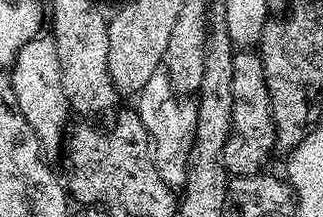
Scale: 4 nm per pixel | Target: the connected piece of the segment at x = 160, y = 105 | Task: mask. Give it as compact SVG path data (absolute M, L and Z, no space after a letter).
M160 69L153 73L153 77L149 77L145 89L139 91L133 107L139 112L143 122L142 130L147 132L155 168L157 173L161 173L161 181L165 181L165 185L172 189L182 189L187 180L187 162L197 129L196 104L191 101L180 101L171 88L166 70Z

